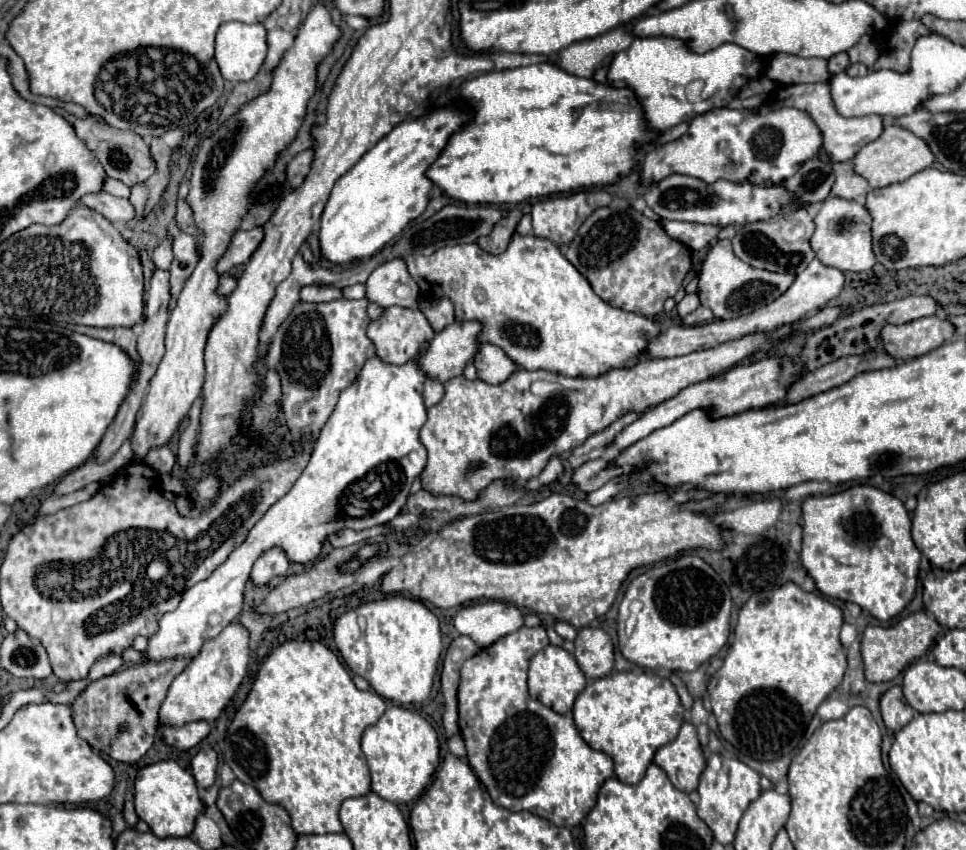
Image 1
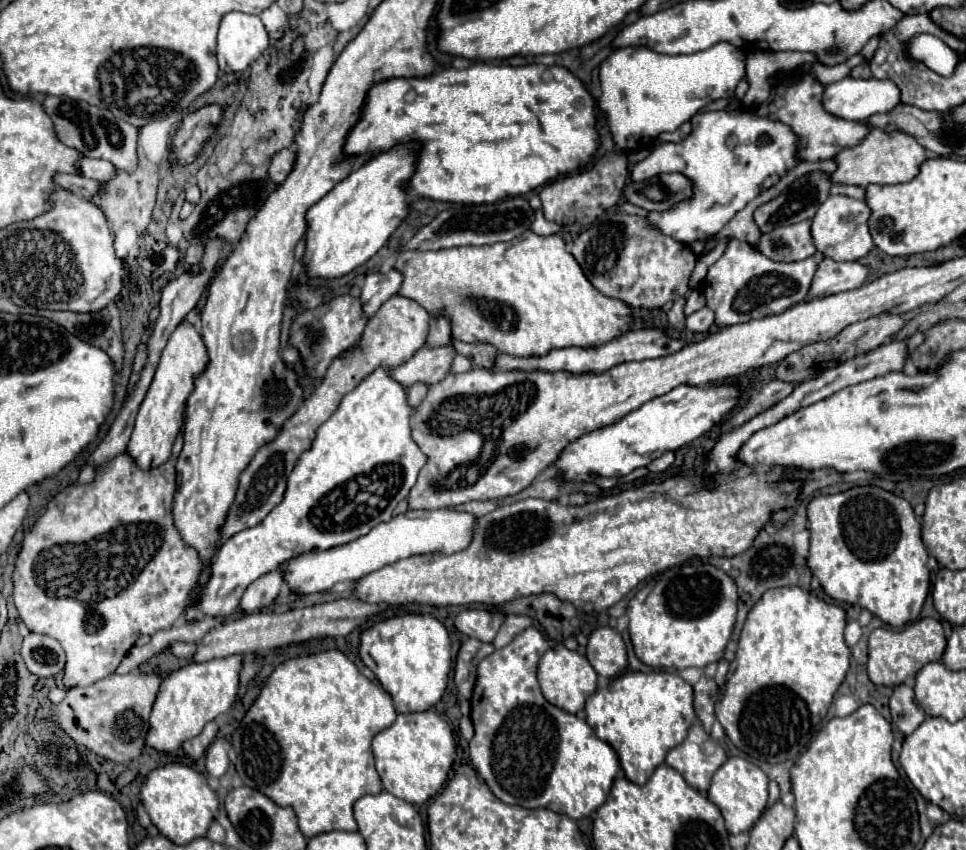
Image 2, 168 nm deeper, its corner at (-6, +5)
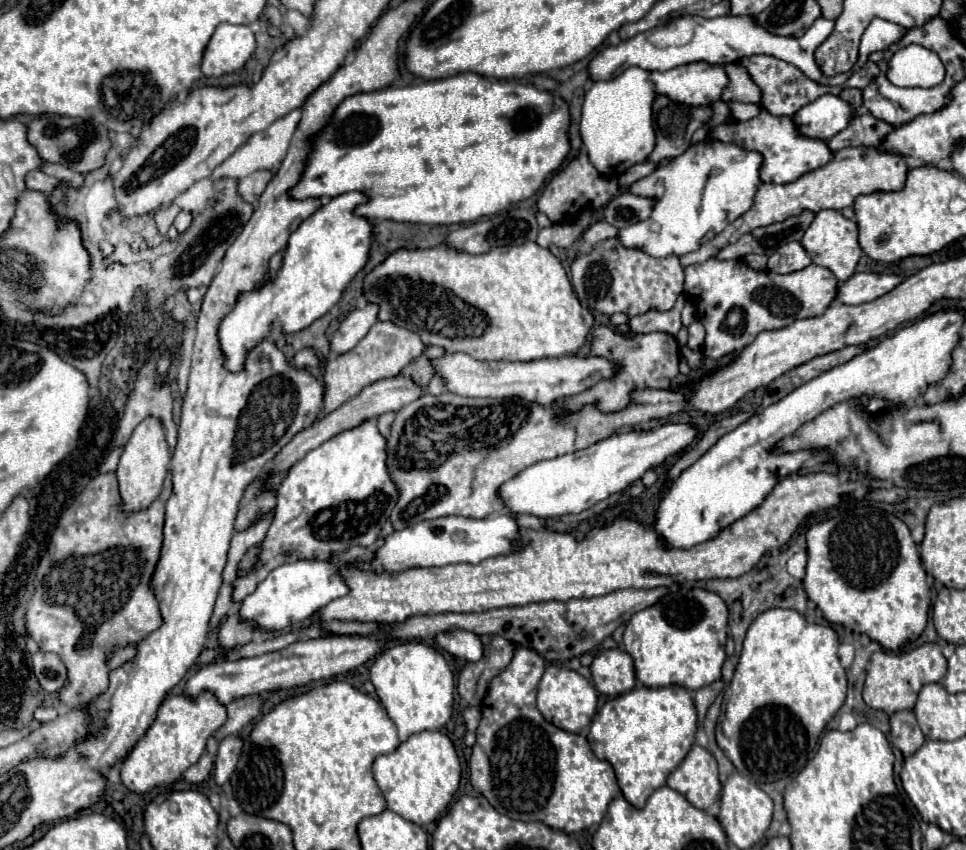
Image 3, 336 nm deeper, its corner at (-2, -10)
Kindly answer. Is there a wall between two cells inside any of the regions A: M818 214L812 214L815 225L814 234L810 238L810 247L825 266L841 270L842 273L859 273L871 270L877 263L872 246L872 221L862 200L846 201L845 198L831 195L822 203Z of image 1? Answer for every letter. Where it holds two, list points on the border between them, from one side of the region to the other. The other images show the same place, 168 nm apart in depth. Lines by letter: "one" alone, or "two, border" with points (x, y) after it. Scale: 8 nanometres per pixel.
A: one

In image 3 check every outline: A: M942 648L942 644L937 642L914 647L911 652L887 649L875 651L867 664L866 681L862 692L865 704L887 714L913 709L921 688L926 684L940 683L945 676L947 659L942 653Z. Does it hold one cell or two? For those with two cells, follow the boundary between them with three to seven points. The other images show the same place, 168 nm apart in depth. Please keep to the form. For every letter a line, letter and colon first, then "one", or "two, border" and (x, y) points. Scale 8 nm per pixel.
A: one

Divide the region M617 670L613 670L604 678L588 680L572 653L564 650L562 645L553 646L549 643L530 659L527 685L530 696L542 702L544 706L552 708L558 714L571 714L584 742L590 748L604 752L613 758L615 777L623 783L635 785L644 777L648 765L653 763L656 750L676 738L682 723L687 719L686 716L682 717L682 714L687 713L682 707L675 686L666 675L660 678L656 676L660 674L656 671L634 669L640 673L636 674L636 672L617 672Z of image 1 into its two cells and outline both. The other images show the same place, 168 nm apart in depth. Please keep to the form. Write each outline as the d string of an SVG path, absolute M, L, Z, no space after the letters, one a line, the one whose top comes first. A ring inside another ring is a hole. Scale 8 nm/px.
M549 643L532 656L527 673L527 685L532 698L552 708L558 714L570 714L576 697L587 686L588 679L580 670L574 655L561 646Z
M615 669L604 678L594 681L588 680L587 686L578 694L574 701L571 716L582 739L590 748L599 750L613 758L615 777L626 784L635 785L642 780L648 765L653 763L654 754L658 748L672 742L676 738L682 723L687 719L685 708L682 707L676 688L667 676L664 678L656 676L660 674L650 670L636 670L636 672L617 672Z

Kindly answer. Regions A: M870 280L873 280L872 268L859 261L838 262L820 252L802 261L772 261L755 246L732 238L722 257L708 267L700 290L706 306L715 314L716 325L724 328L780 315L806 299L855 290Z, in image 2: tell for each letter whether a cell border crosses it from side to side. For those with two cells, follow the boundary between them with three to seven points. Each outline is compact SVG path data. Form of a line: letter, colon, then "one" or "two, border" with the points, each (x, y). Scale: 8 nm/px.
A: two, border (825, 257), (813, 274), (806, 298)

